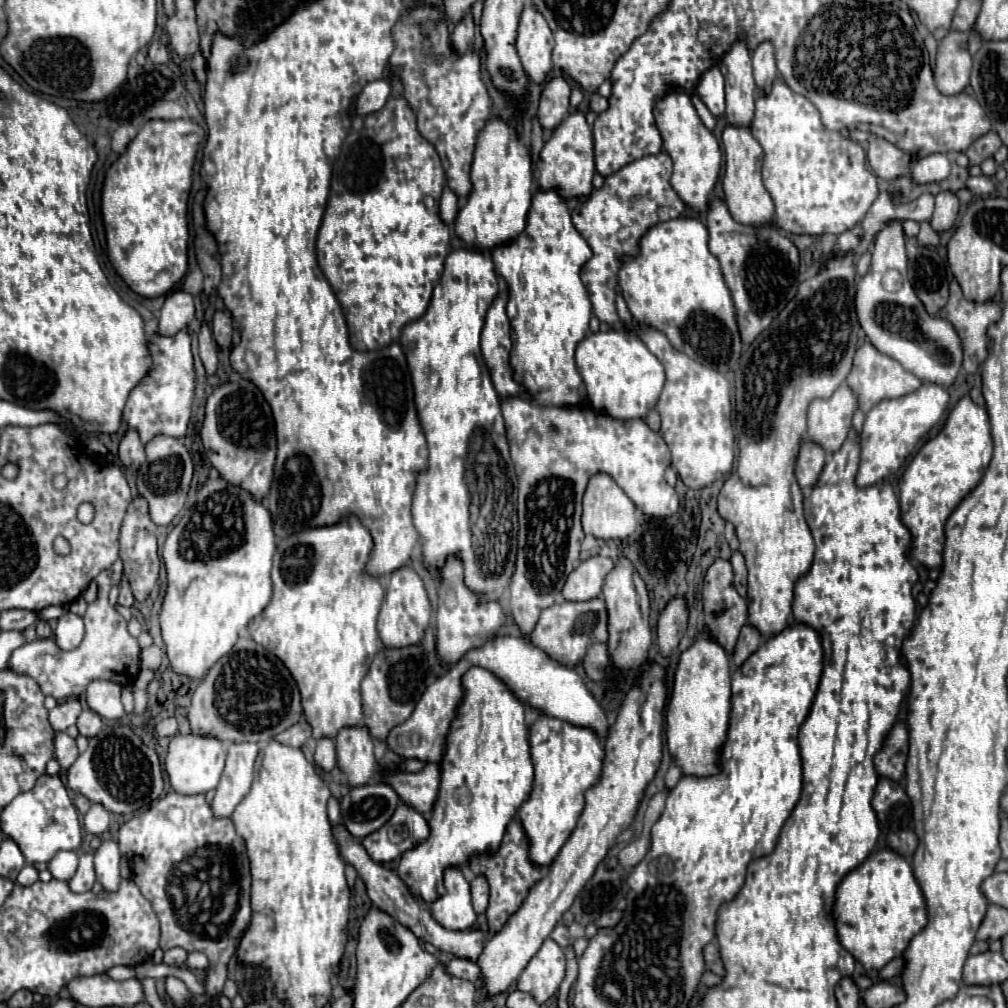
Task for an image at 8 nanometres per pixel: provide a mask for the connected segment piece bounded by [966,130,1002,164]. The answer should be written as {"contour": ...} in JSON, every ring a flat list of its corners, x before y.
{"contour":[[992,130,984,136,980,136,968,150,966,150,966,156,970,158,970,164,982,164,986,158,994,156,994,152,1002,146,1002,140,1000,136]]}

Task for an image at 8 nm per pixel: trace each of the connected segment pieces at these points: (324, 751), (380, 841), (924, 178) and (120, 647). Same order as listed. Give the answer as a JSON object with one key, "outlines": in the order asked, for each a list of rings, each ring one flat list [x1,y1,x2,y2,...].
{"outlines":[[[329,738,317,741,314,761,323,772,330,772,337,764,335,742]],[[404,804,398,806,398,812,378,830,360,840,368,856,376,862,390,862,406,850,428,838,428,824,420,812]],[[930,154,912,166,912,180,918,184,940,182,950,174,950,160,946,154]],[[102,570,94,578,94,582,98,584,98,598,92,604,88,604,86,634,76,650,70,652,60,650,54,638,34,640,26,642,22,648,16,648,8,662,8,668,14,668,14,672,28,674,32,680,38,682,40,690,46,696,54,696,56,700,66,700,70,696,84,694,88,682,96,678,112,680,118,684,130,684,136,680,140,672,140,646,136,638,128,634,126,620,120,616,120,612,108,604,108,592,110,592,108,570]]]}

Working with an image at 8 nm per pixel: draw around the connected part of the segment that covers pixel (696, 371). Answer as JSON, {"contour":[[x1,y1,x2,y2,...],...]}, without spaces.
{"contour":[[642,328,642,342,666,368,666,386,656,404,662,418,662,438,672,454,672,468,688,488,704,488,724,478,734,464,734,432,732,432,732,402,728,380,684,352,672,348,666,336,652,328]]}

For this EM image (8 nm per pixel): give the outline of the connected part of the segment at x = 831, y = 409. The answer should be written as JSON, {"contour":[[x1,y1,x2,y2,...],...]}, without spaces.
{"contour":[[842,384,826,400,814,400,808,408,808,438,834,454,842,448,856,410,858,394,848,384]]}

